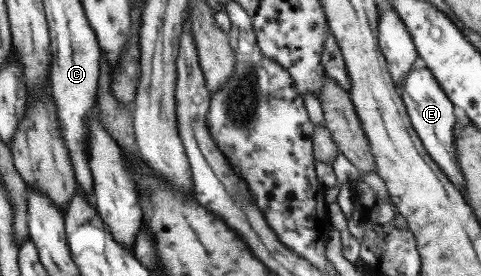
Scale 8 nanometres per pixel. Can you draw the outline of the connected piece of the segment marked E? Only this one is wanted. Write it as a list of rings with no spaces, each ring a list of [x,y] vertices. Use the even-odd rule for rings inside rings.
[[[411,68],[397,91],[405,106],[411,127],[421,140],[426,154],[442,171],[445,178],[457,187],[462,194],[462,186],[465,182],[456,162],[453,141],[453,126],[455,124],[454,114],[452,113],[453,104],[446,98],[444,91],[439,87],[433,74],[428,69]]]

